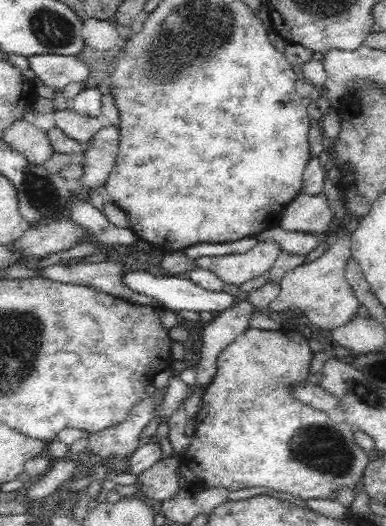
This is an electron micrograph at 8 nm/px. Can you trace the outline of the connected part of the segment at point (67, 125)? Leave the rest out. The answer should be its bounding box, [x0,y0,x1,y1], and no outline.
[53,105,102,151]

